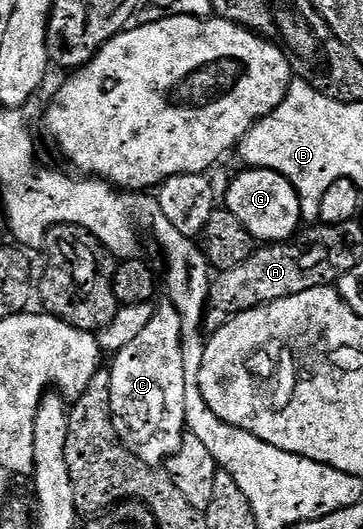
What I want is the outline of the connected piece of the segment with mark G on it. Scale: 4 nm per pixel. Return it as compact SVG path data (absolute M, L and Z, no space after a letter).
M273 169L244 170L229 185L225 193L224 208L229 210L243 227L249 229L249 233L257 243L272 243L288 241L297 235L300 230L303 215L301 197L283 175L279 175Z

